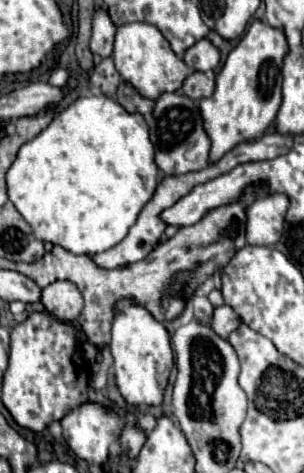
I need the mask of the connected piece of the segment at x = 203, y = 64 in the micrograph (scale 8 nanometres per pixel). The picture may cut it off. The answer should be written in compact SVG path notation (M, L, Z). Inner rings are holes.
M202 38L184 52L184 62L190 70L214 70L220 64L220 52L208 38Z

